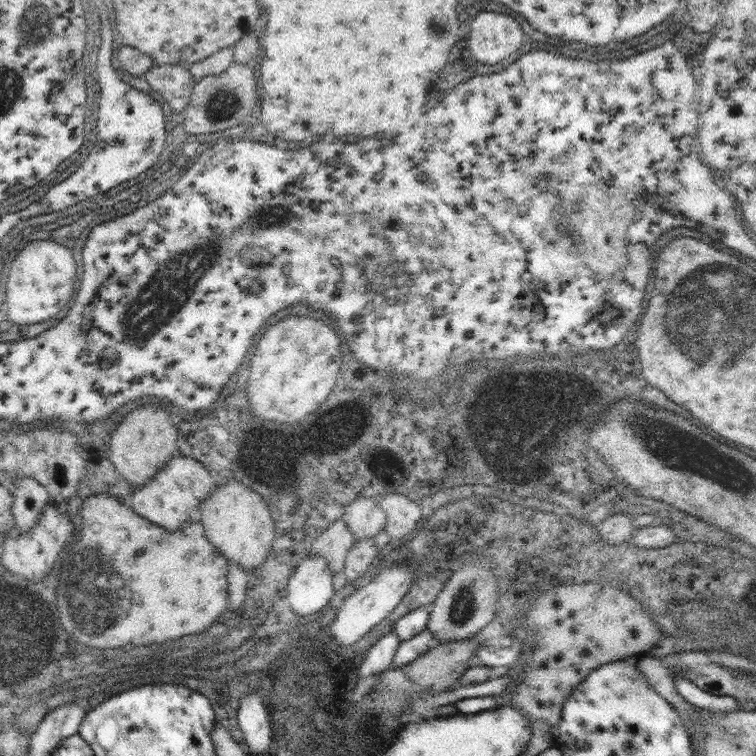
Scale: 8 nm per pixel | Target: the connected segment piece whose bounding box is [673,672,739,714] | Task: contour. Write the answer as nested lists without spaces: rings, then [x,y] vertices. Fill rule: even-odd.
[[[681,672],[673,674],[673,684],[675,684],[675,690],[691,706],[699,706],[699,708],[705,708],[705,710],[711,710],[711,712],[721,712],[721,714],[735,712],[739,708],[739,702],[733,696],[715,696],[715,694],[709,694],[709,692],[697,688],[685,676],[681,676]]]

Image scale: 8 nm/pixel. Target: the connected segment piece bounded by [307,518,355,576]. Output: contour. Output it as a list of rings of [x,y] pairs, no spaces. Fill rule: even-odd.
[[[339,518],[317,536],[317,540],[311,544],[307,558],[321,558],[327,564],[329,574],[335,576],[345,570],[345,556],[353,544],[355,540],[351,532],[347,530],[343,518]]]

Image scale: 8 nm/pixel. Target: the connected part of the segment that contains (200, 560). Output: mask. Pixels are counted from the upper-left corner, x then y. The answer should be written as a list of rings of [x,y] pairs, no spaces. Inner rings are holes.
[[[107,492],[87,496],[81,506],[81,516],[81,536],[65,550],[61,558],[61,578],[57,582],[61,624],[75,640],[93,648],[121,648],[125,644],[149,646],[205,632],[217,616],[219,622],[223,622],[223,616],[227,614],[229,564],[207,542],[199,522],[189,522],[179,532],[167,532],[127,508],[127,504],[111,498]]]

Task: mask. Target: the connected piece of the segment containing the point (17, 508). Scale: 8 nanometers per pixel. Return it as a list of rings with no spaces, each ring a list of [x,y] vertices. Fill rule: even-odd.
[[[35,478],[17,480],[11,510],[15,528],[11,530],[11,536],[23,536],[29,530],[33,532],[33,526],[37,524],[37,520],[41,520],[41,514],[49,504],[53,504],[49,492]]]

